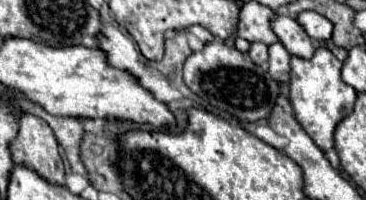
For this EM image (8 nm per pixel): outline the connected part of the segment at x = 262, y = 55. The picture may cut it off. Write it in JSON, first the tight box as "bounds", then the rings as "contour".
{"bounds":[249,43,269,65],"contour":[[[251,43],[249,57],[251,57],[251,61],[255,61],[255,65],[263,65],[263,63],[267,63],[267,59],[269,59],[267,45],[263,45],[263,43]]]}

